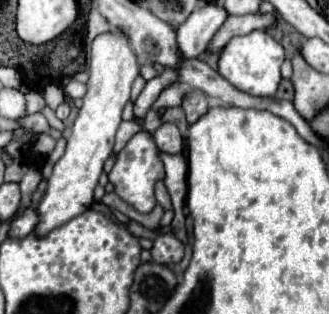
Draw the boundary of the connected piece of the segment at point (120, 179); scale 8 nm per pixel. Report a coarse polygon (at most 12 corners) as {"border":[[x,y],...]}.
{"border":[[147,132],[119,152],[109,180],[141,214],[155,208],[163,162]]}

